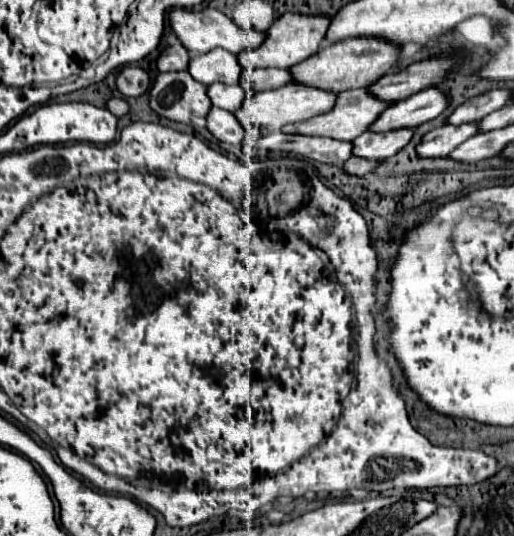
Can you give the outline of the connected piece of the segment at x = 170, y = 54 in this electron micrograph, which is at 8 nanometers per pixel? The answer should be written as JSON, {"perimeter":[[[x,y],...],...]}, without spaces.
{"perimeter":[[[177,43],[161,53],[161,57],[157,59],[157,67],[159,71],[185,71],[189,67],[189,59],[189,51],[181,43]]]}

